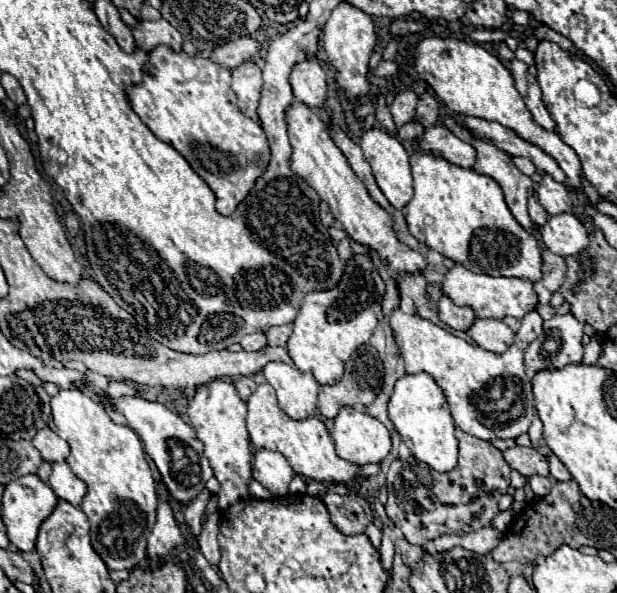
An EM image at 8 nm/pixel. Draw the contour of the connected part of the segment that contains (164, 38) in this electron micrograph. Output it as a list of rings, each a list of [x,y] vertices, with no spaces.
[[[165,19],[139,21],[133,35],[135,35],[139,49],[145,49],[145,51],[151,51],[155,45],[167,45],[169,49],[177,53],[183,49],[181,33],[173,25],[169,25]]]

